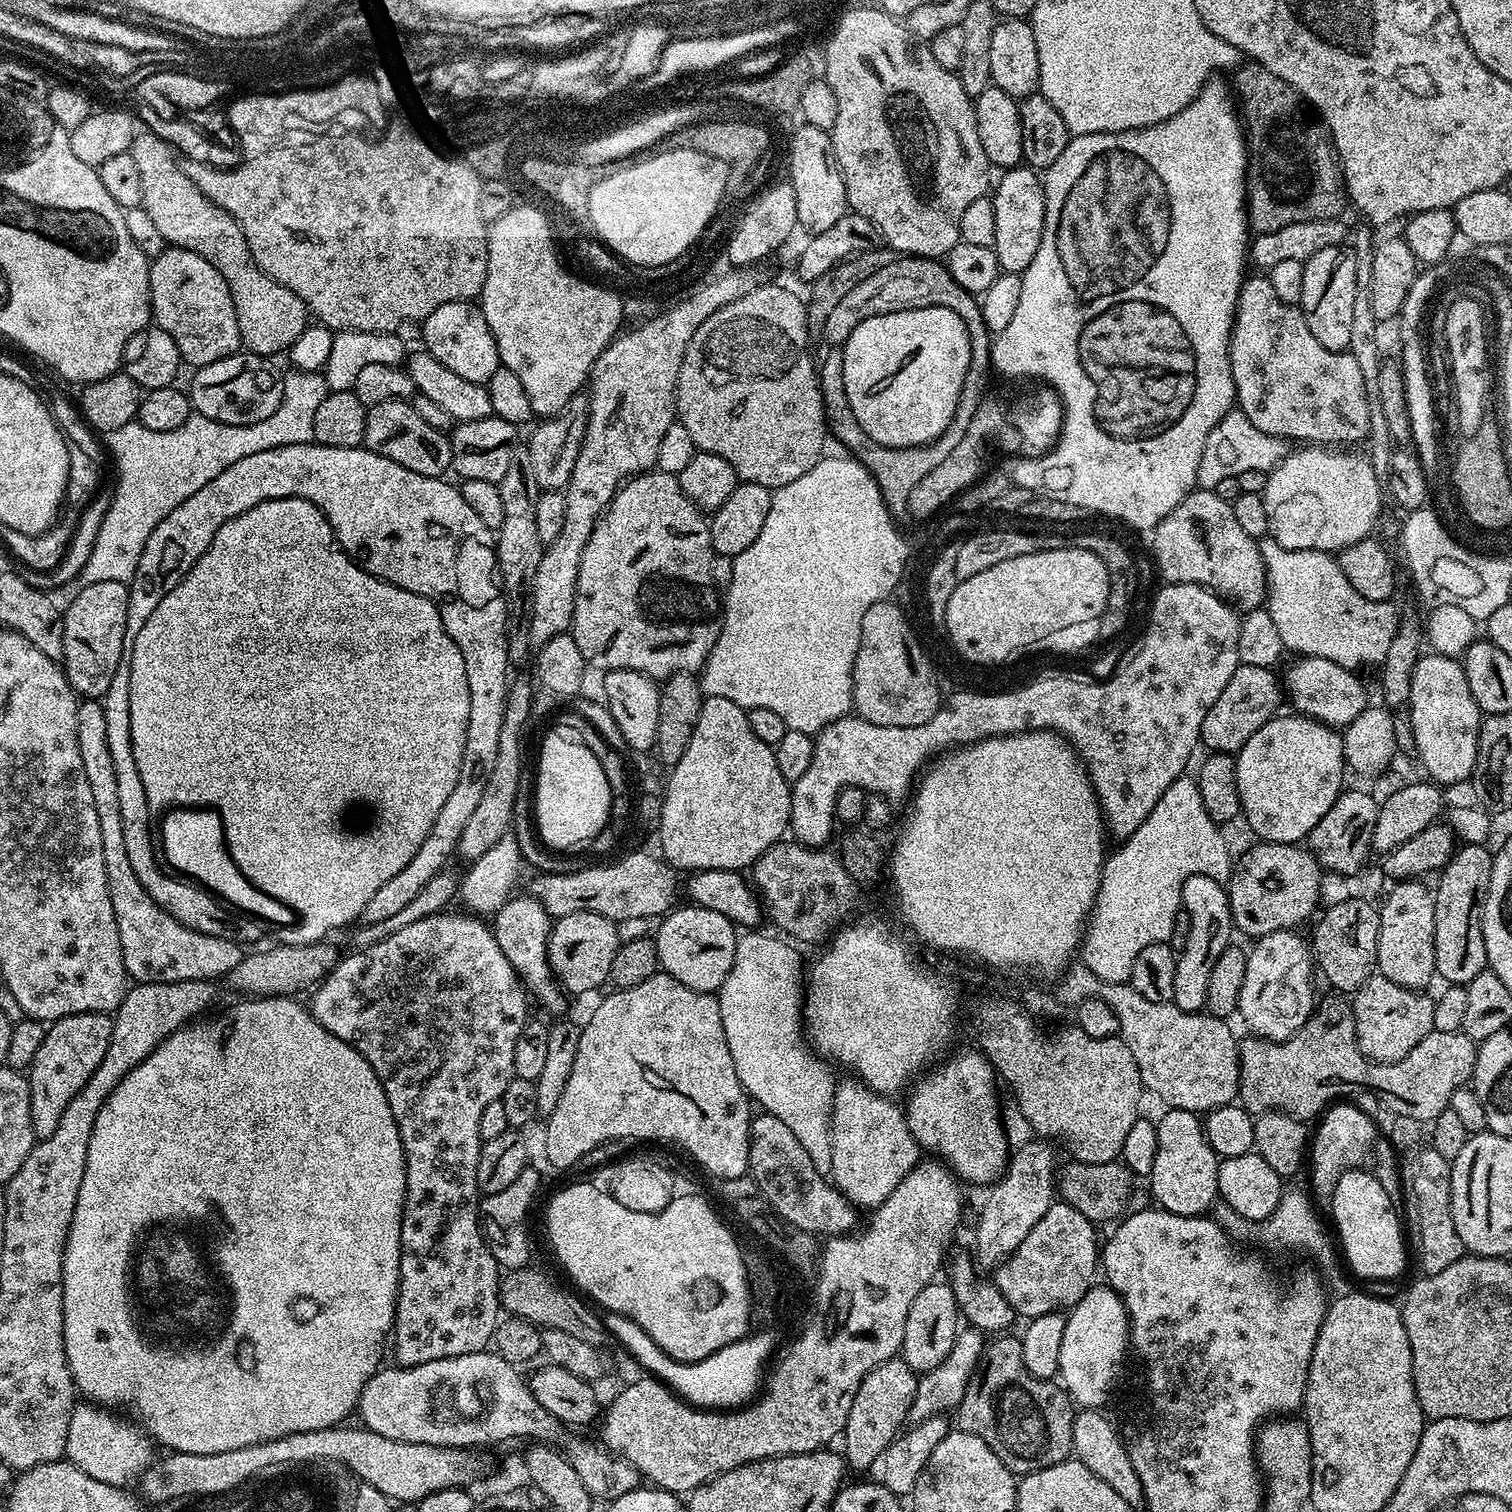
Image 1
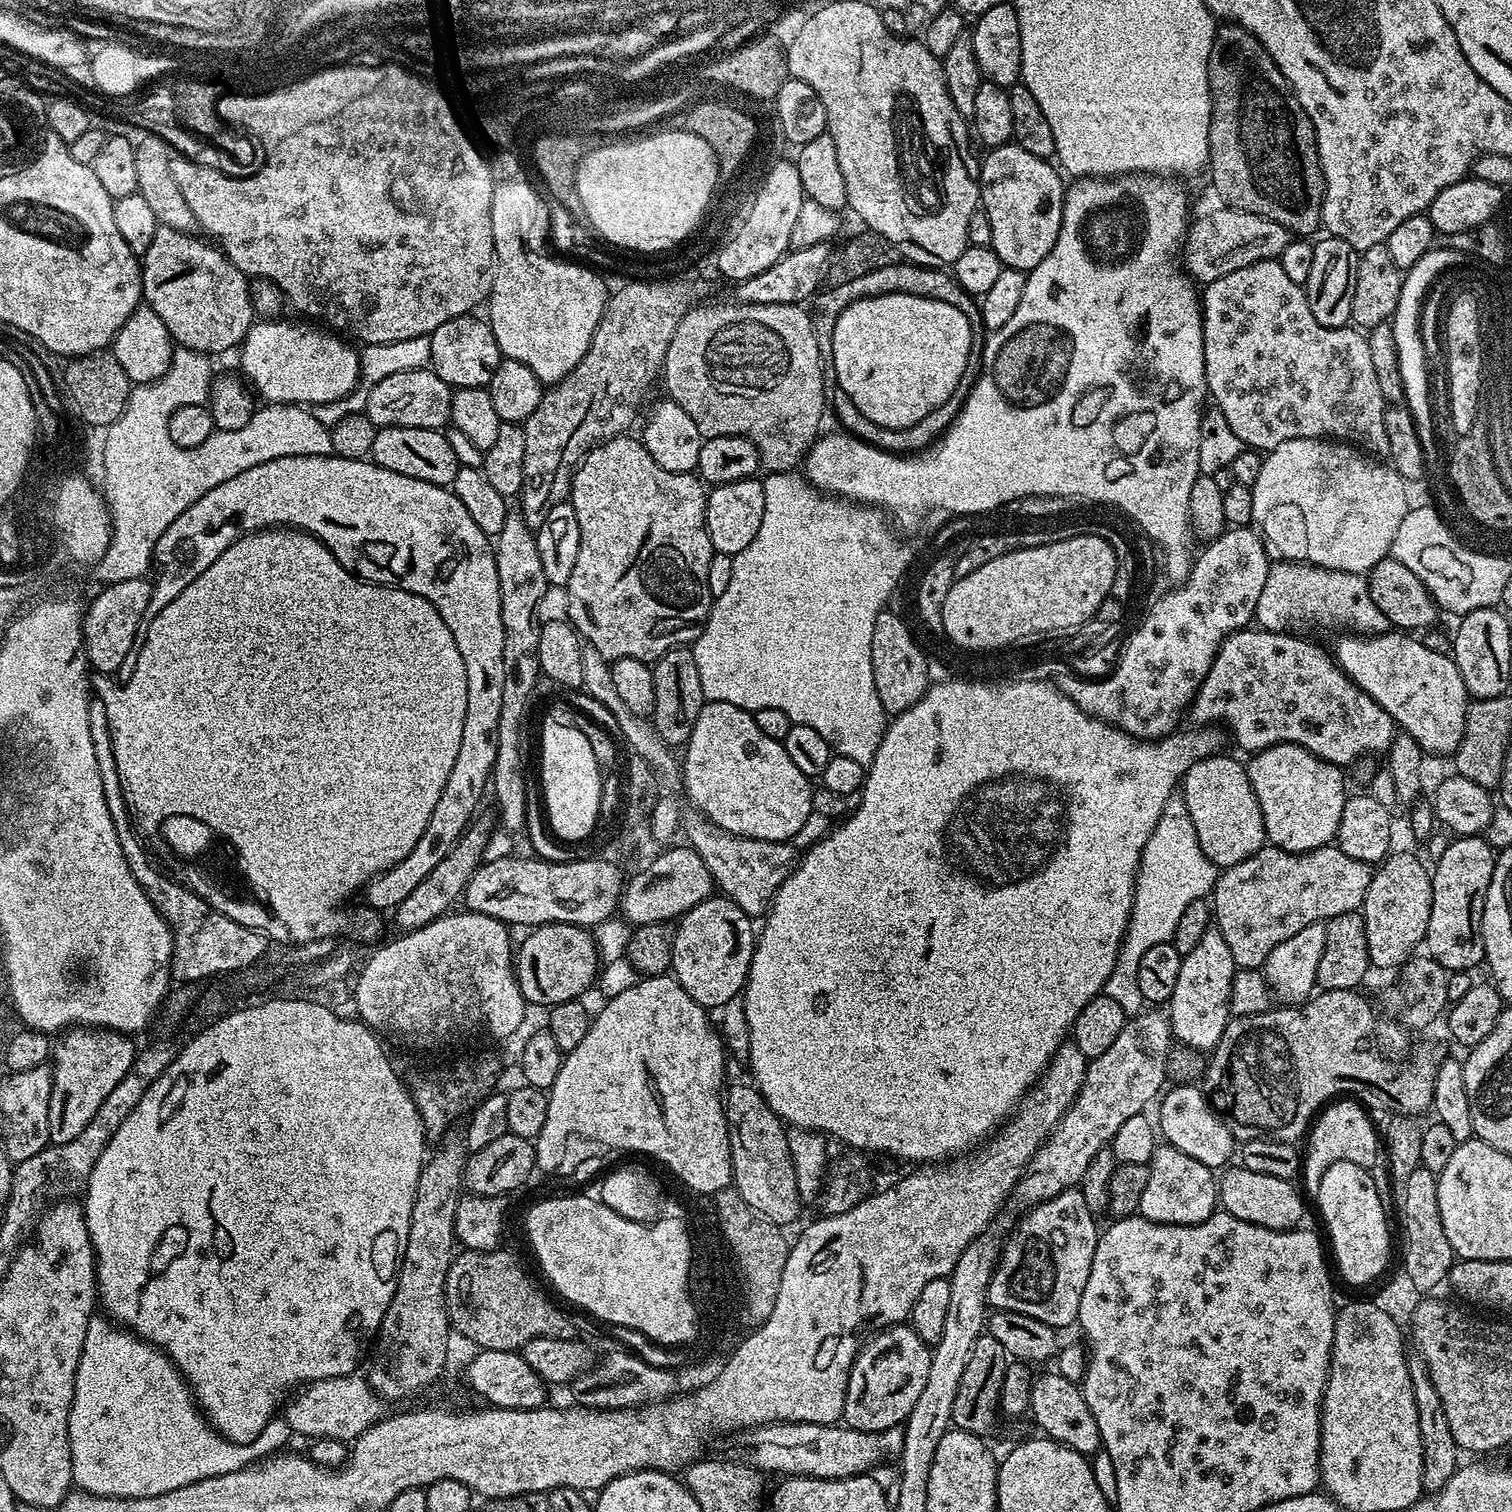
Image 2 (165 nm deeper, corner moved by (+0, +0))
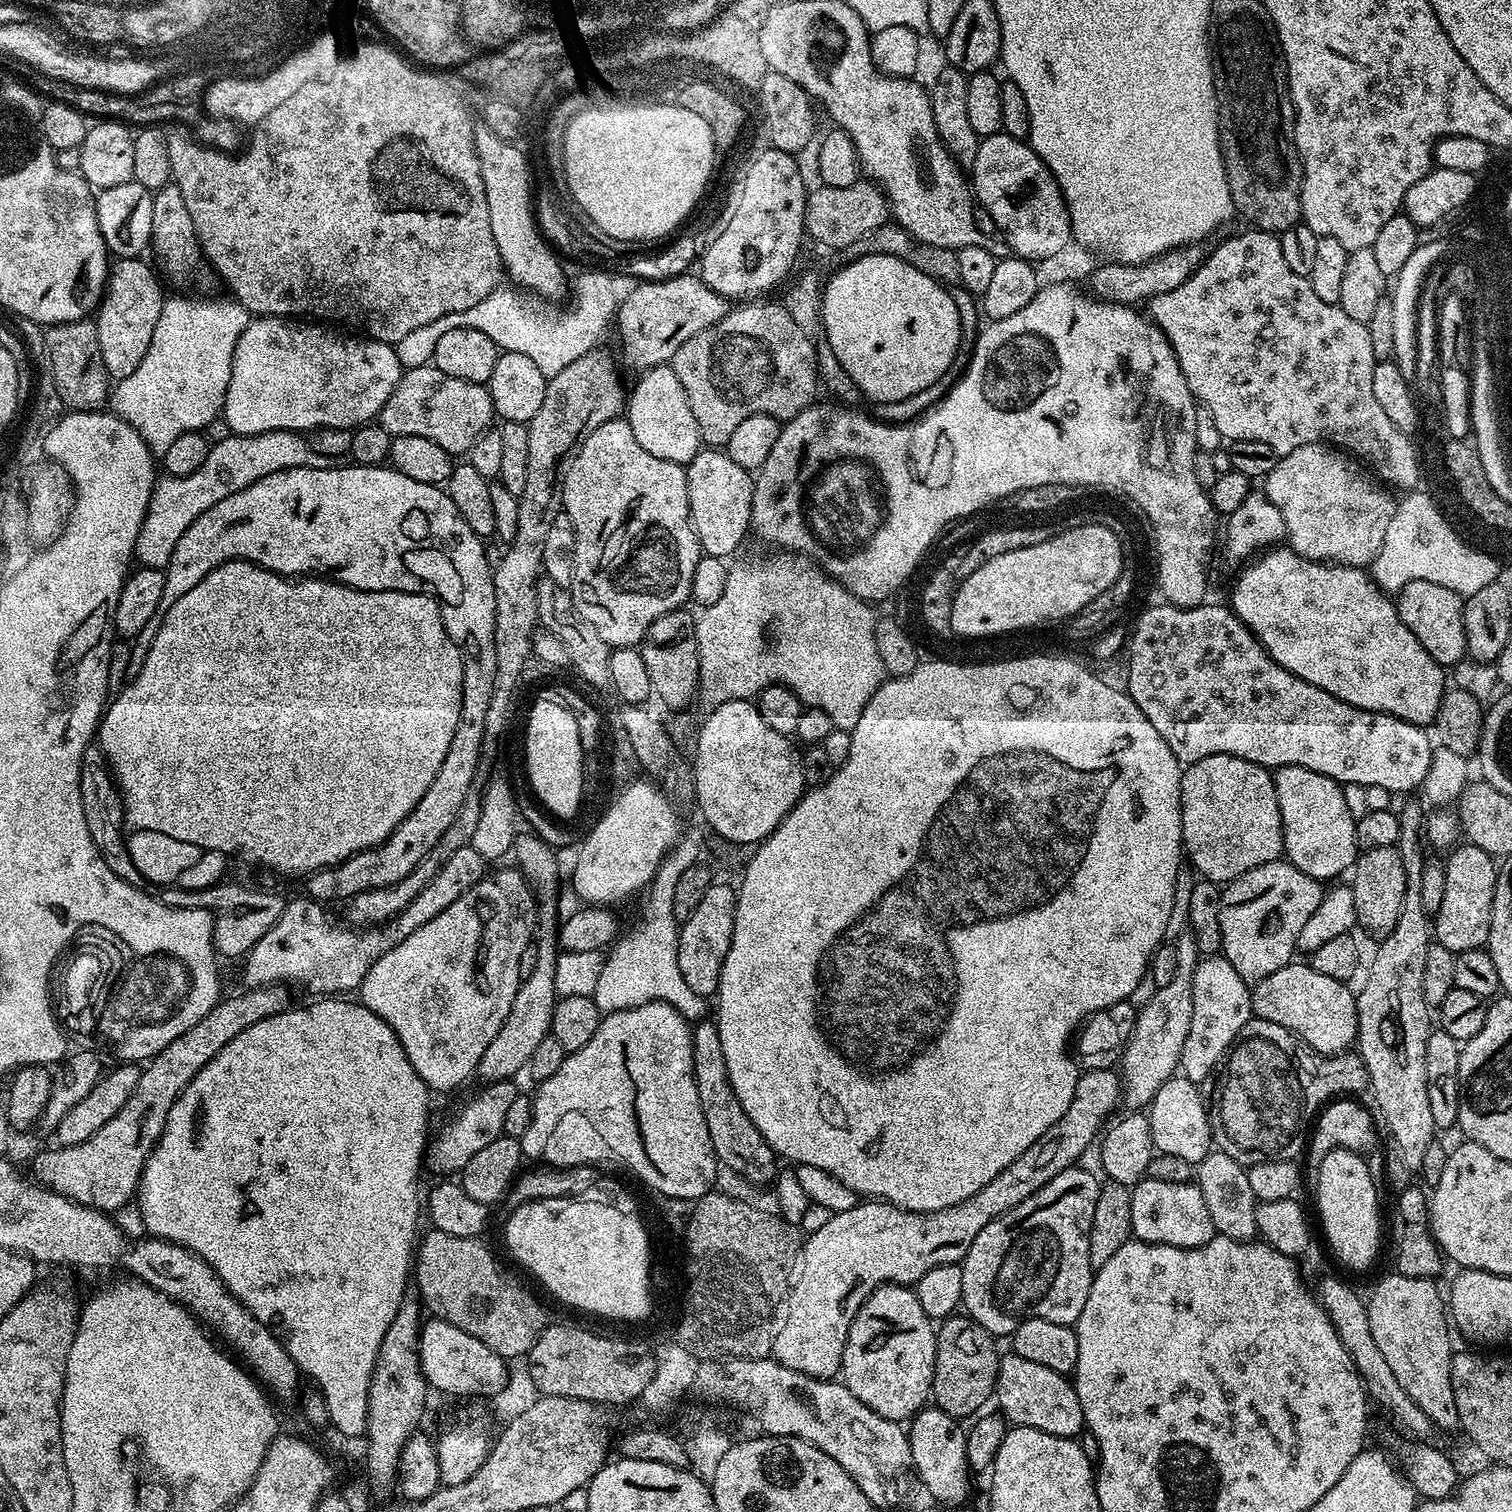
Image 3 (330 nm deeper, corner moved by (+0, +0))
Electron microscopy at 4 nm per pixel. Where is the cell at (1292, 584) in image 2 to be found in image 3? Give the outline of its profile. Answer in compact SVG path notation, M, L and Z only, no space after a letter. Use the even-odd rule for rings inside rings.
M1412 490L1405 495L1408 497L1404 501L1396 504L1381 549L1370 565L1370 575L1377 589L1385 594L1395 594L1406 586L1406 582L1421 580L1446 586L1446 590L1454 590L1461 598L1467 598L1496 582L1502 568L1492 564L1487 556L1477 555L1460 544L1444 521L1434 516L1436 511L1430 510L1427 494L1424 490Z

